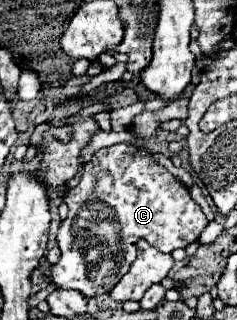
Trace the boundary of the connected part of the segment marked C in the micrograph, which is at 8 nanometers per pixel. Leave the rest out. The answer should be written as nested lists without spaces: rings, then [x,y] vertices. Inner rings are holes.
[[[128,144],[100,148],[92,156],[90,164],[88,162],[84,164],[78,186],[66,192],[64,202],[70,212],[68,218],[60,224],[60,230],[56,234],[62,256],[56,266],[50,266],[46,270],[46,274],[52,278],[52,282],[58,288],[74,288],[84,296],[98,296],[110,292],[110,288],[118,282],[118,278],[122,278],[122,274],[126,274],[126,270],[134,262],[136,242],[140,238],[146,238],[160,252],[172,252],[174,248],[186,248],[190,242],[198,240],[198,236],[208,224],[204,212],[192,200],[189,188],[182,186],[178,180],[174,180],[172,174],[168,174],[162,166],[158,166],[148,152],[144,150],[140,152]],[[166,190],[174,196],[164,198]]]

